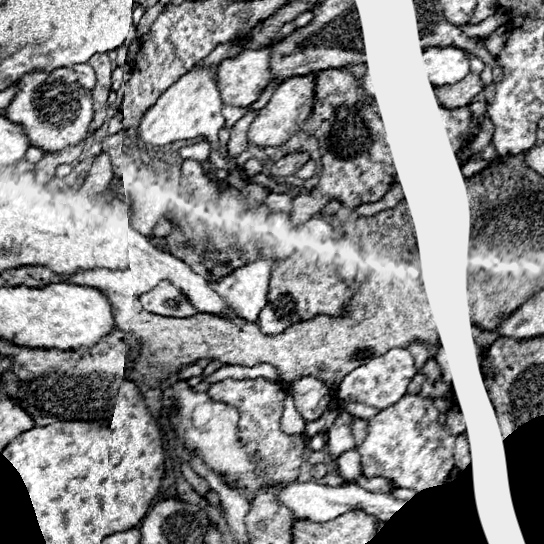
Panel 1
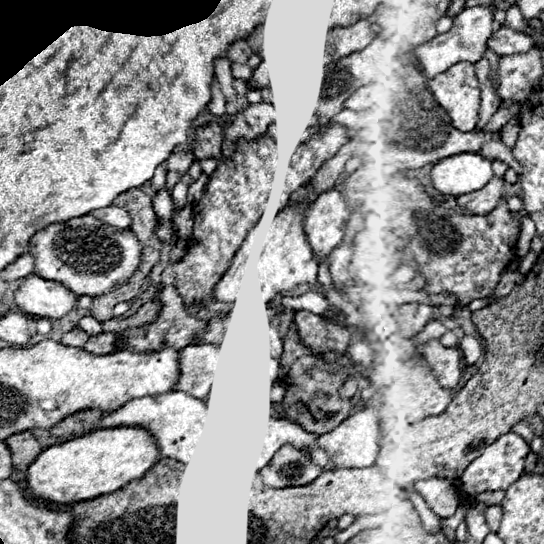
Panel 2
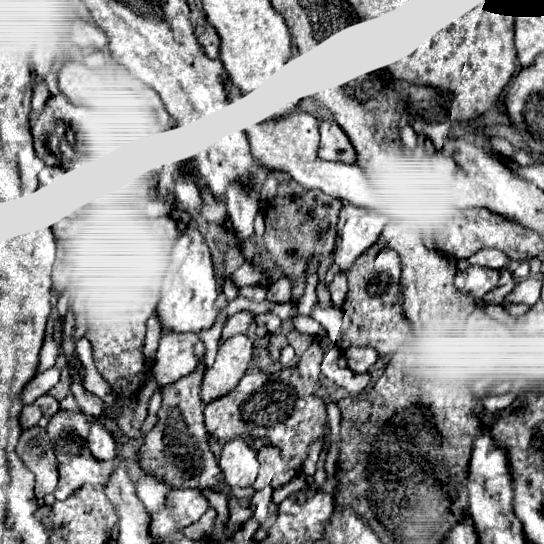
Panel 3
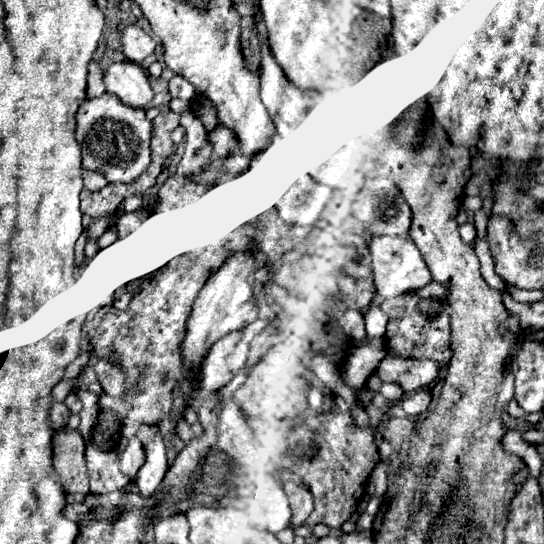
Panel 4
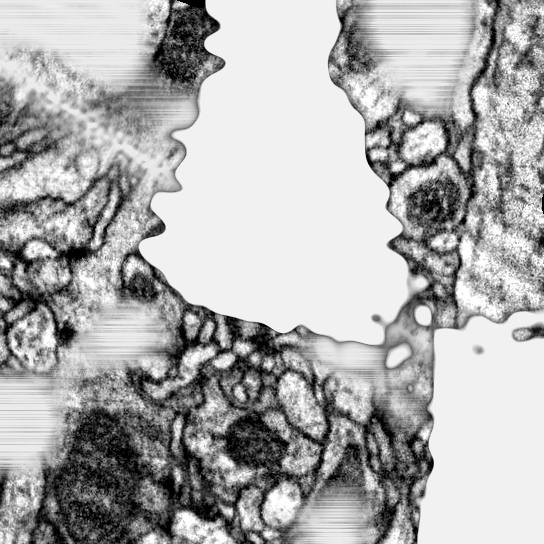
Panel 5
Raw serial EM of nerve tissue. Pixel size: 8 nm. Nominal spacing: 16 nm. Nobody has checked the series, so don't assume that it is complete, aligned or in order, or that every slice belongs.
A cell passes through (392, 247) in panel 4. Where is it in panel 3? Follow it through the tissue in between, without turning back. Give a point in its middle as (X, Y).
(358, 229)

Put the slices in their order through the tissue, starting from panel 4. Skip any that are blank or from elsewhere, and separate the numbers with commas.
4, 2, 1, 5, 3

